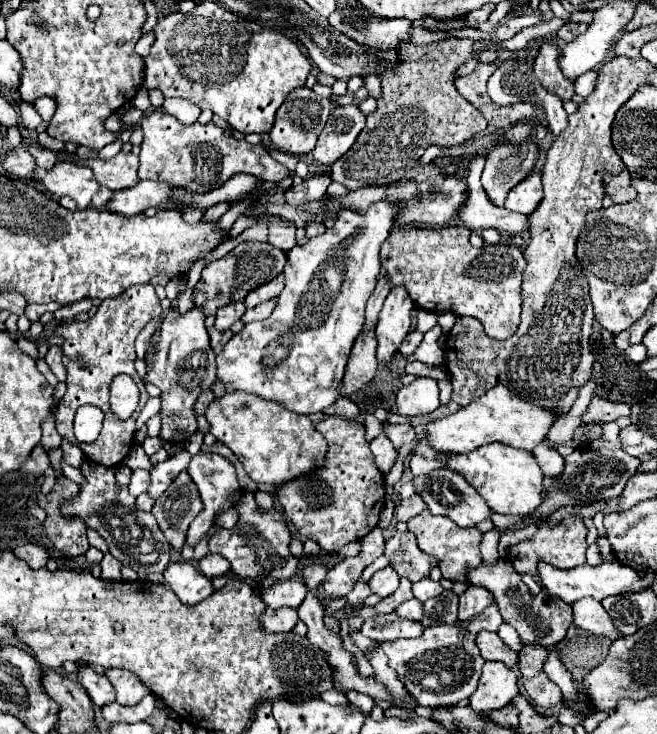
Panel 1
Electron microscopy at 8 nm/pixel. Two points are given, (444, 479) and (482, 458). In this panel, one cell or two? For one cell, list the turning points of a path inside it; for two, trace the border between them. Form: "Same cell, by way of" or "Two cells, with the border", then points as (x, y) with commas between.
Two cells, with the border (414, 475), (427, 474), (437, 469), (453, 470), (461, 474), (486, 502)

